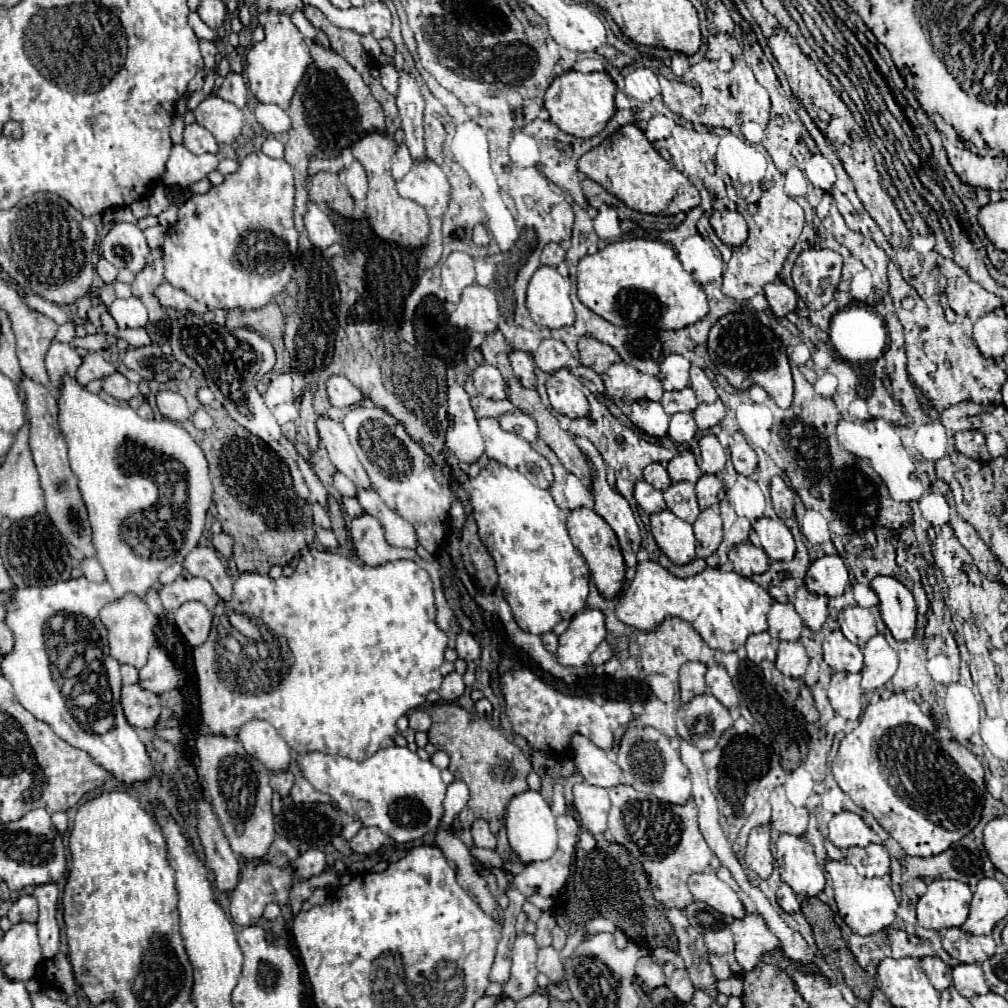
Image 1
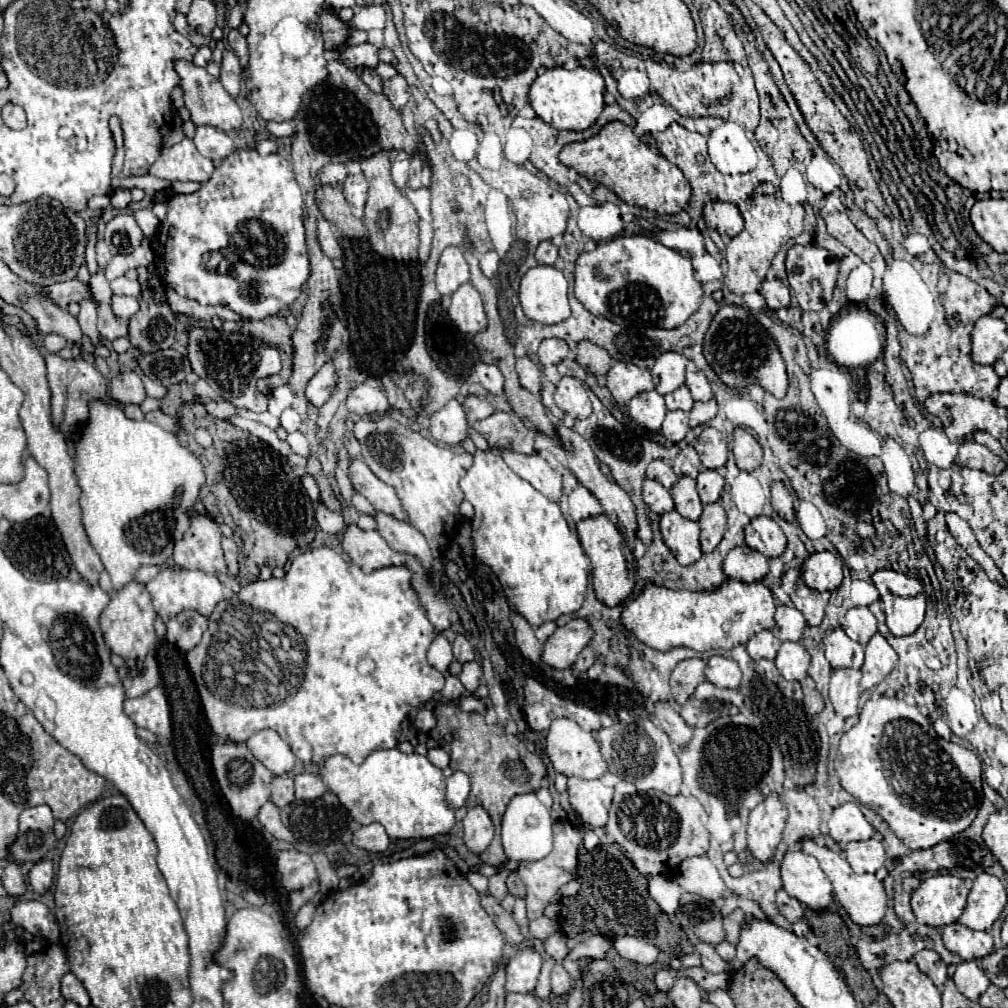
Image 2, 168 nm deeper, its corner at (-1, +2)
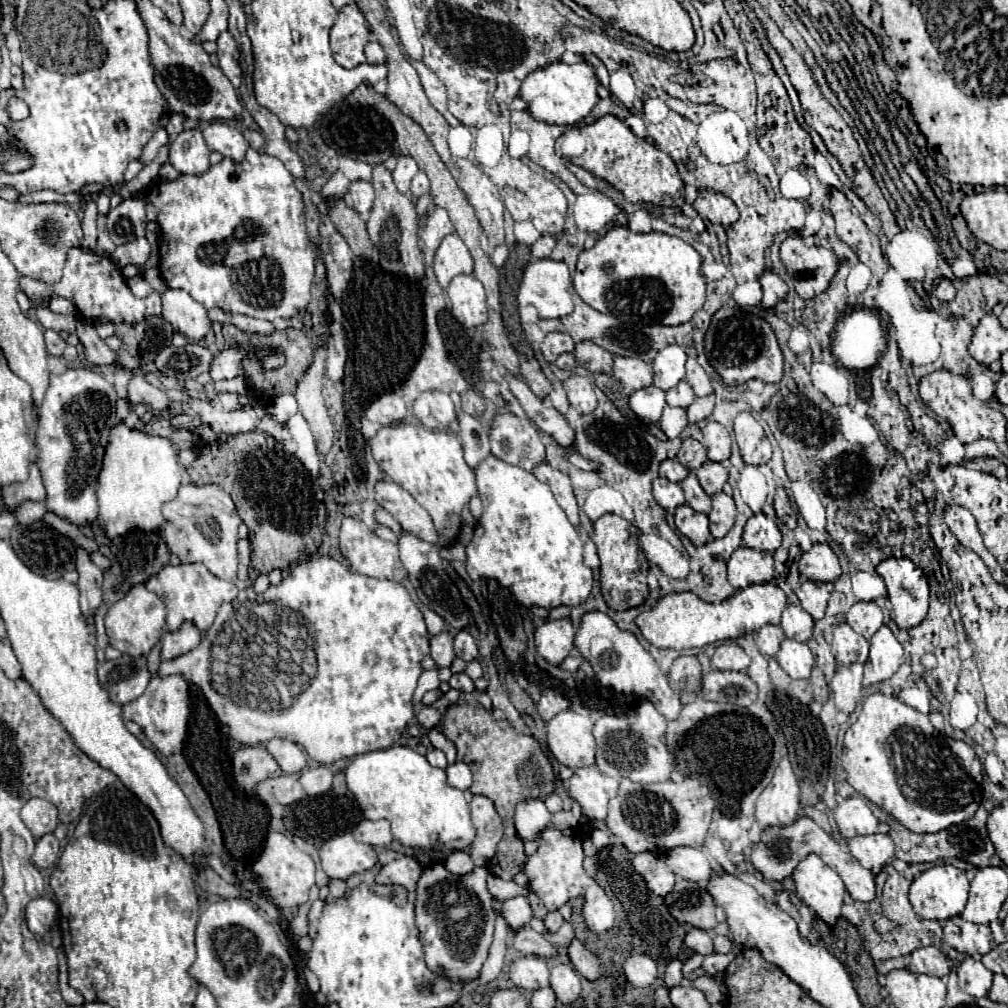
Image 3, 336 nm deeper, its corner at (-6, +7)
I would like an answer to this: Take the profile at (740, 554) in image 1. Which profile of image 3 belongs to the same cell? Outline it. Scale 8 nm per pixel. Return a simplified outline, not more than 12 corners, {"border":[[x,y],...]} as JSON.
{"border":[[739,547],[727,561],[729,583],[745,589],[773,579],[773,555]]}

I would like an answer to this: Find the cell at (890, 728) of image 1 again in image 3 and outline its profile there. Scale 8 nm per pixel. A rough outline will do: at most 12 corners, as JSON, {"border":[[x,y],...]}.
{"border":[[869,695],[847,783],[913,833],[971,819],[973,747]]}

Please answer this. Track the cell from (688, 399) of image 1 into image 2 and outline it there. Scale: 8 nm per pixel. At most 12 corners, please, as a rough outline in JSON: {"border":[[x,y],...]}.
{"border":[[686,386],[666,394],[668,410],[690,412],[694,400]]}

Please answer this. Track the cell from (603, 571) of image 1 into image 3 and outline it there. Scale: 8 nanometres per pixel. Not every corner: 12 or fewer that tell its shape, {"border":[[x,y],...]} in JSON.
{"border":[[631,523],[593,525],[601,591],[615,611],[639,607],[647,567]]}

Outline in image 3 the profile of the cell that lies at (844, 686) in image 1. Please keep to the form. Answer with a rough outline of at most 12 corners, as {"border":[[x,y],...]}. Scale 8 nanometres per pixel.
{"border":[[863,665],[837,667],[829,683],[839,711],[853,713],[861,699]]}

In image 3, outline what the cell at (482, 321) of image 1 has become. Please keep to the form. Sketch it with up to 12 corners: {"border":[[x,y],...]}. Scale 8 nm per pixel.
{"border":[[473,275],[447,287],[451,315],[465,327],[487,321],[485,289]]}

